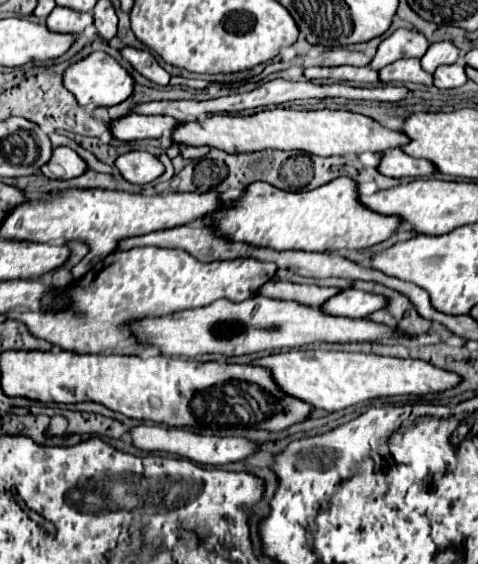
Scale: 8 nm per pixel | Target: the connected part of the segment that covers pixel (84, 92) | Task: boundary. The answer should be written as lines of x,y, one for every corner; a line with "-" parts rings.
92,52
84,60
78,60
70,64
64,70
62,84
66,86
68,92
74,94
78,104
96,104
96,106
114,106
126,100
132,94
132,76
106,52

